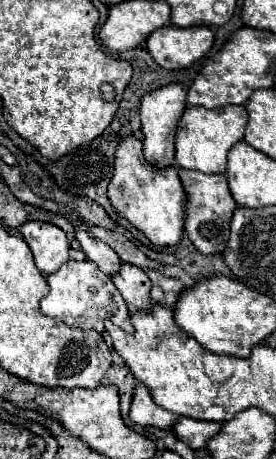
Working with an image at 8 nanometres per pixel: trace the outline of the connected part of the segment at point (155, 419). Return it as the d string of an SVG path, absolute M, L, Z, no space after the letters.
M137 383L133 389L133 401L129 409L129 419L137 425L153 425L159 429L171 429L177 415L155 405L149 389L143 383Z

